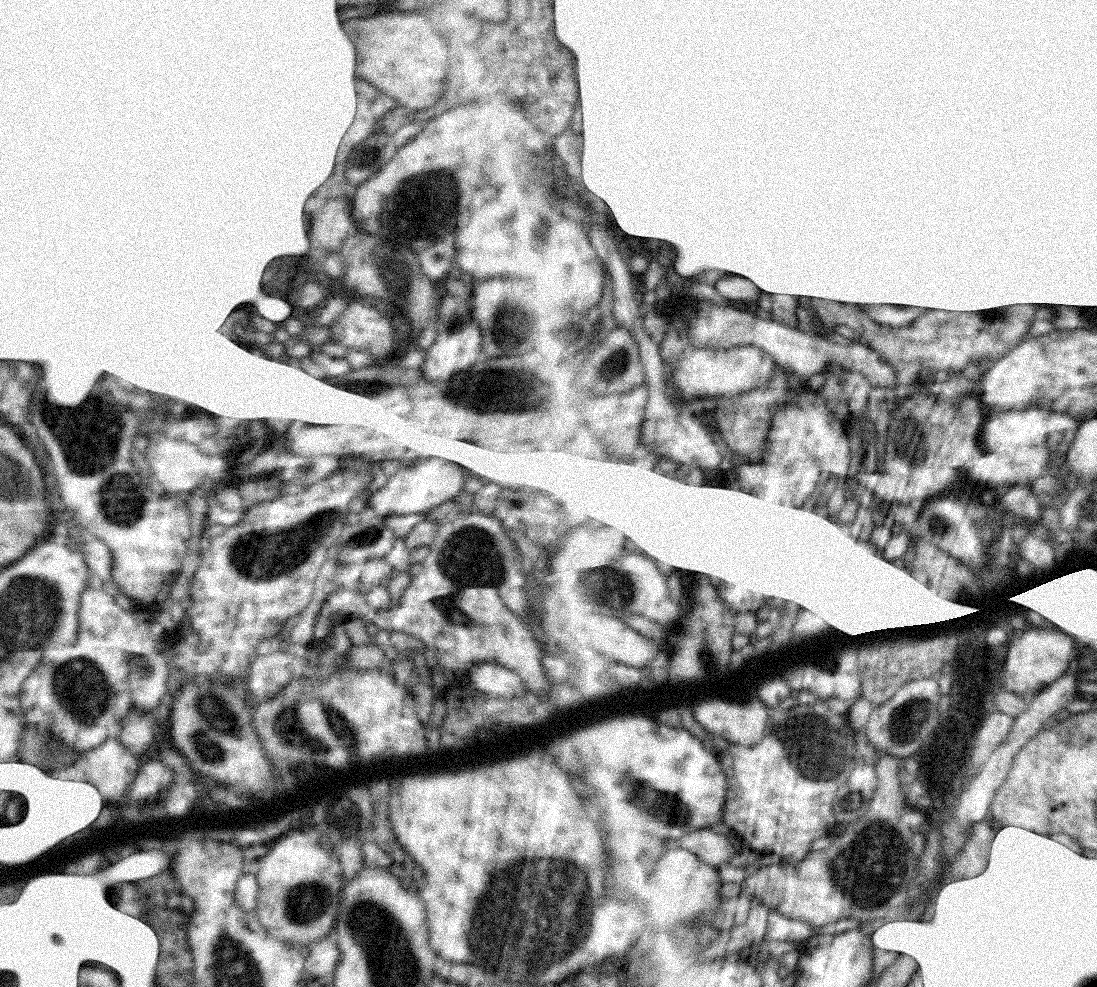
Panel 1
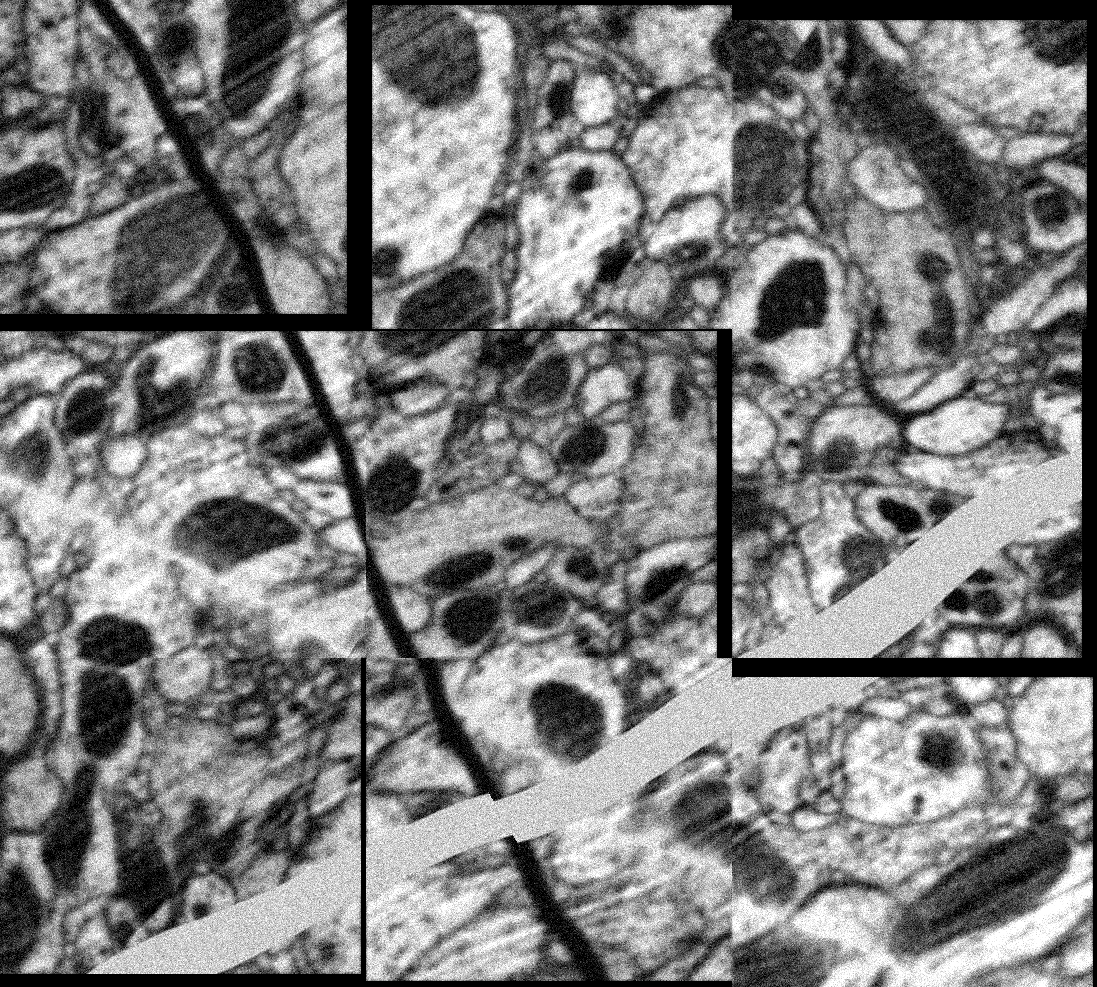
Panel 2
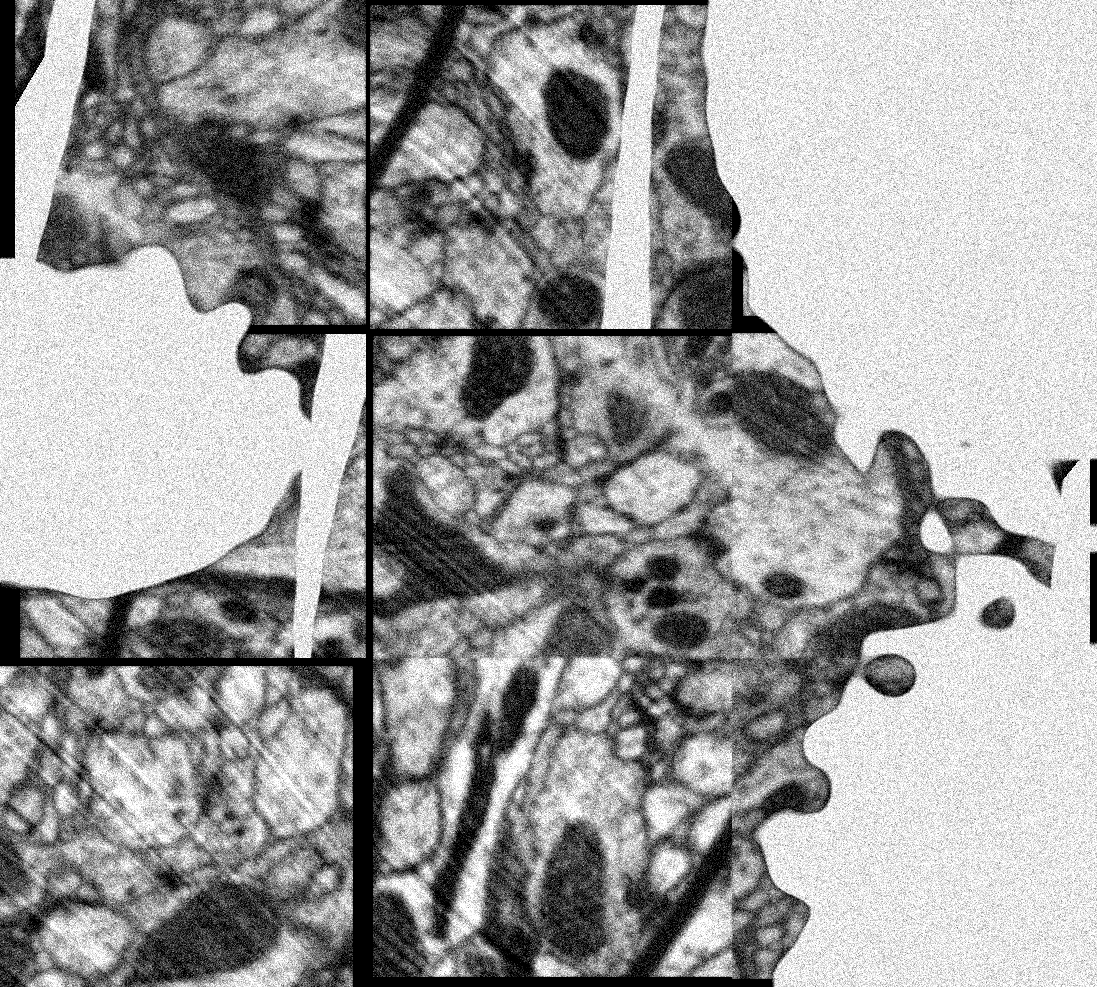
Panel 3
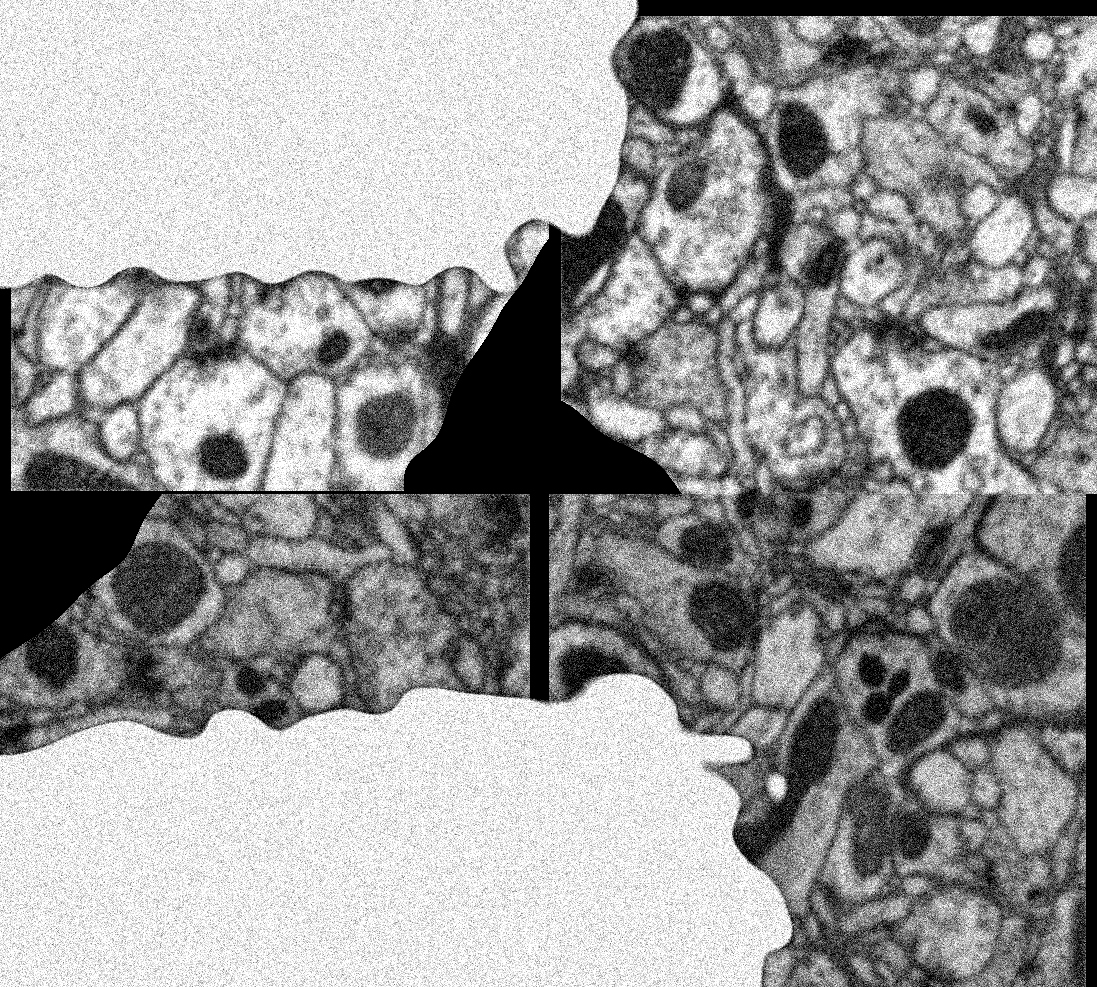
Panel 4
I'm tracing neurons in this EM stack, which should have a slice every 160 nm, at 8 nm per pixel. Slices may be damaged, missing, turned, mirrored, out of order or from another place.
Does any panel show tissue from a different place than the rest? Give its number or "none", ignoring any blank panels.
none

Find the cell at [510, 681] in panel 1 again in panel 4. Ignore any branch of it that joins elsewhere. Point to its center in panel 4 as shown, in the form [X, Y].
[981, 36]

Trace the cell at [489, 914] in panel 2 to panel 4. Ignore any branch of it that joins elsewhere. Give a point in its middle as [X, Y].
[297, 486]

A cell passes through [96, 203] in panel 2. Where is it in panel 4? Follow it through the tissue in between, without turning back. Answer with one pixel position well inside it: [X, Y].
[639, 154]

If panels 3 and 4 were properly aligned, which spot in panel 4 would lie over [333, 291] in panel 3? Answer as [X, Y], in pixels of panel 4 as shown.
[678, 498]

